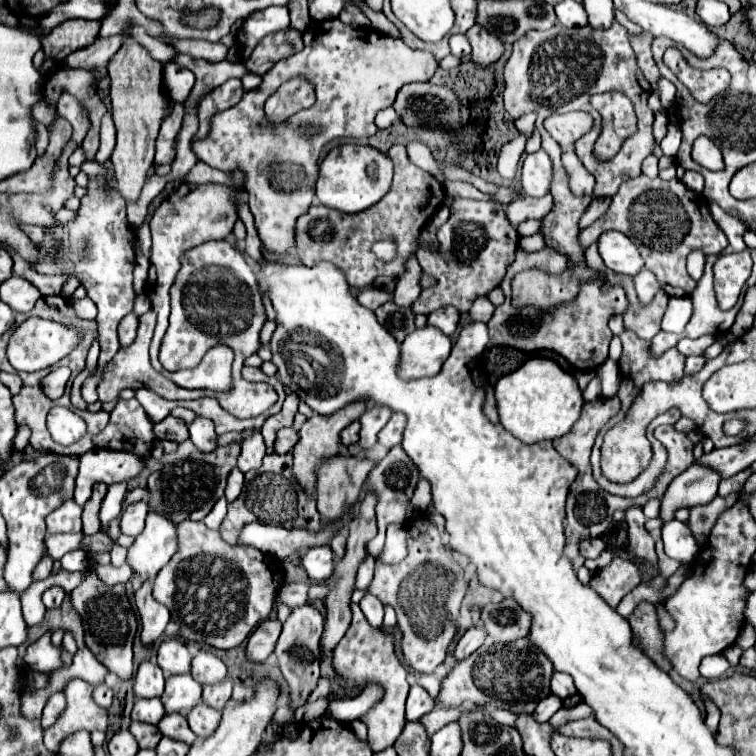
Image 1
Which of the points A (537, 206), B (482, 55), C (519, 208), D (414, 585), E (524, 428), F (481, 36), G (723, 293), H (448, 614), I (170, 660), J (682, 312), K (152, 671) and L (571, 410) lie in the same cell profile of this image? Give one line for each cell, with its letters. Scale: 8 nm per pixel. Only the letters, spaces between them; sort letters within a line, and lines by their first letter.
A C
B F
D H
E L
G
I
J
K

